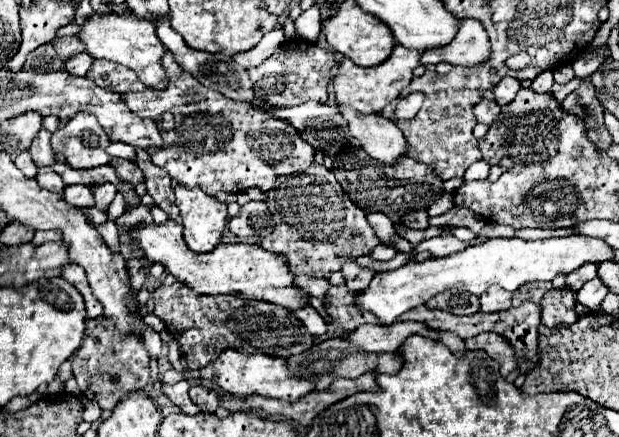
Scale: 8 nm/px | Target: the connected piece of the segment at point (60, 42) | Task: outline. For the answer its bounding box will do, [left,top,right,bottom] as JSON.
[53,36,85,60]

